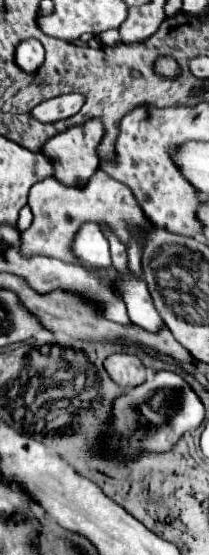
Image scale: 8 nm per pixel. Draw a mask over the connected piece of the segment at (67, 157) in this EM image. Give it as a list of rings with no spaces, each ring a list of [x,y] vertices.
[[[90,119],[52,137],[42,151],[54,155],[54,177],[66,185],[74,185],[74,179],[88,181],[98,169],[96,147],[104,133],[102,119]]]

